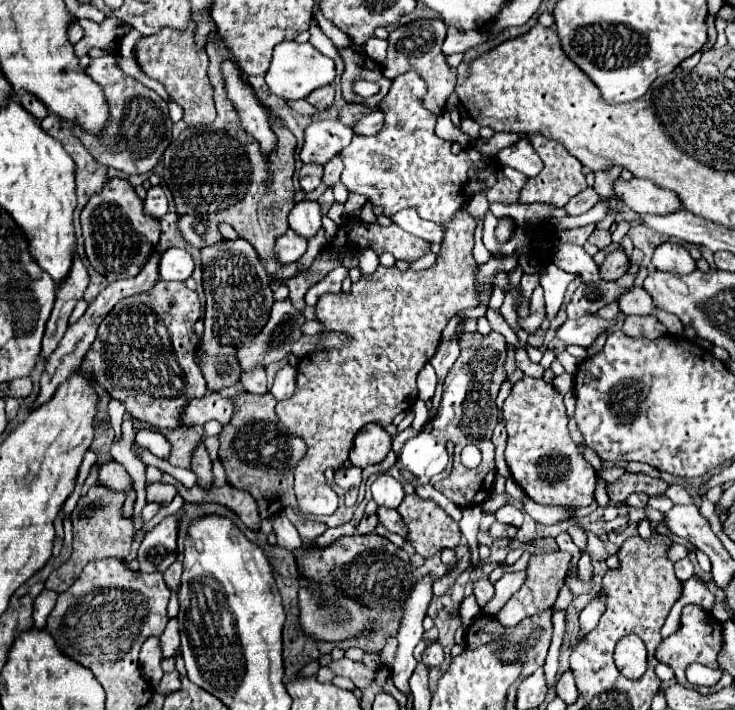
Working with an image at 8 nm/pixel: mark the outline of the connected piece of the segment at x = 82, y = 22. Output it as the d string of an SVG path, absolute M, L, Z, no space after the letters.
M106 17L106 20L101 24L86 19L79 19L77 23L85 31L85 37L79 43L75 43L75 55L79 59L83 55L87 55L89 49L93 49L93 47L115 49L121 41L121 35L127 33L131 27L127 23L121 23L116 17Z

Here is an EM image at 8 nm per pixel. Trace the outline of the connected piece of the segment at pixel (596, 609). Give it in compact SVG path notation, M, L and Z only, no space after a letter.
M595 597L583 611L581 611L581 617L579 617L579 623L581 623L581 631L579 631L579 639L583 639L599 621L603 613L603 601L599 597Z

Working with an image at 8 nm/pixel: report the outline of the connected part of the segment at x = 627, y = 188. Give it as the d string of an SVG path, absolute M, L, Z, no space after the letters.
M633 177L631 181L617 179L613 183L613 191L615 191L615 197L619 197L635 213L665 215L681 207L675 193L657 189L657 185L653 185L651 181L637 179L637 177Z

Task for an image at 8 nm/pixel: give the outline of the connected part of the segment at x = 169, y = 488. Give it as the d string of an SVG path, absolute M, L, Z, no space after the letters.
M149 483L147 485L147 501L159 501L159 503L171 503L171 499L177 495L177 489L169 483Z

